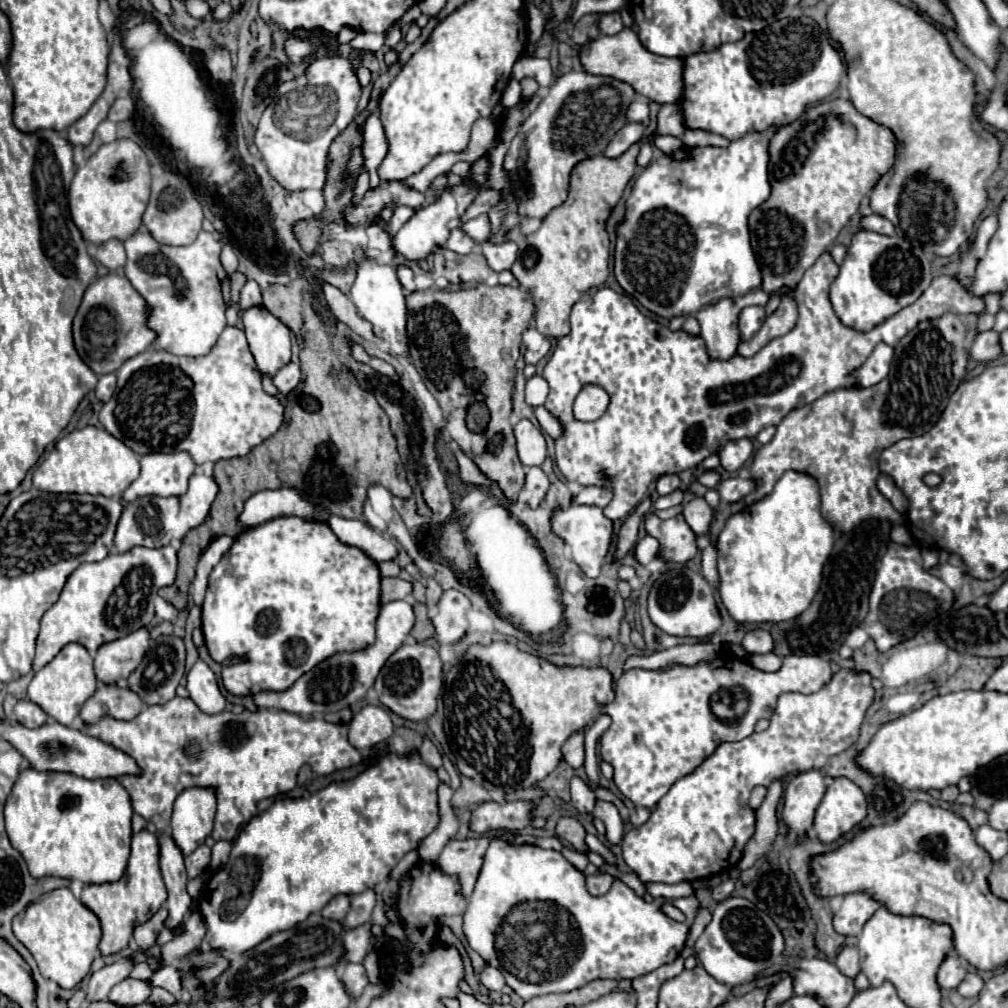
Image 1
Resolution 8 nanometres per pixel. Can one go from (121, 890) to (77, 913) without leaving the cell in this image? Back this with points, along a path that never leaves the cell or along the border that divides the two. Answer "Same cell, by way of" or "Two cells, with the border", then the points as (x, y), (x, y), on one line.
Two cells, with the border (80, 900), (99, 918), (102, 930), (102, 938), (98, 947), (99, 954)

